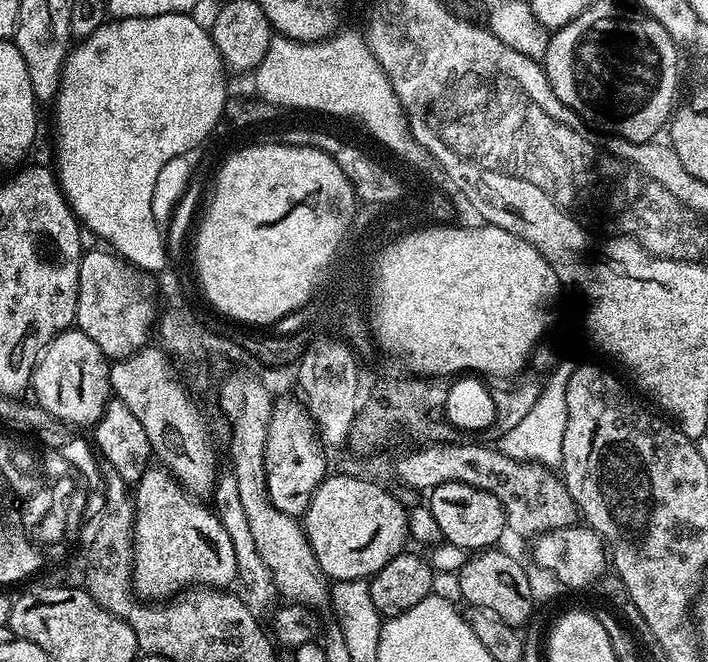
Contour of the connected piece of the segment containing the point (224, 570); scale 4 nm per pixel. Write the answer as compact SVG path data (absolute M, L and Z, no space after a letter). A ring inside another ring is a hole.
M149 466L135 481L136 539L134 545L134 587L141 597L166 598L189 586L232 586L238 580L234 542L216 517L215 511L199 504L197 497L168 470Z

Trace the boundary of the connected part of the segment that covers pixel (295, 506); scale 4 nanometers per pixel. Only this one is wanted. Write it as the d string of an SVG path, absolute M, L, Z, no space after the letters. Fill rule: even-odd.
M284 396L273 403L264 461L268 479L268 501L278 510L282 510L282 514L300 518L308 511L308 504L329 468L324 461L325 449L318 435L317 425L306 411L305 405L297 400Z

